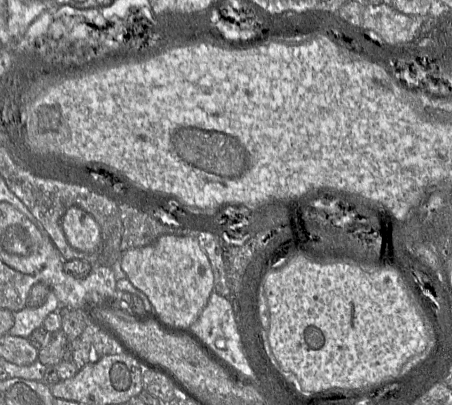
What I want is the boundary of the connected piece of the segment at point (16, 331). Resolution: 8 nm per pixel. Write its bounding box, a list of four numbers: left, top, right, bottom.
[8,291,59,338]

